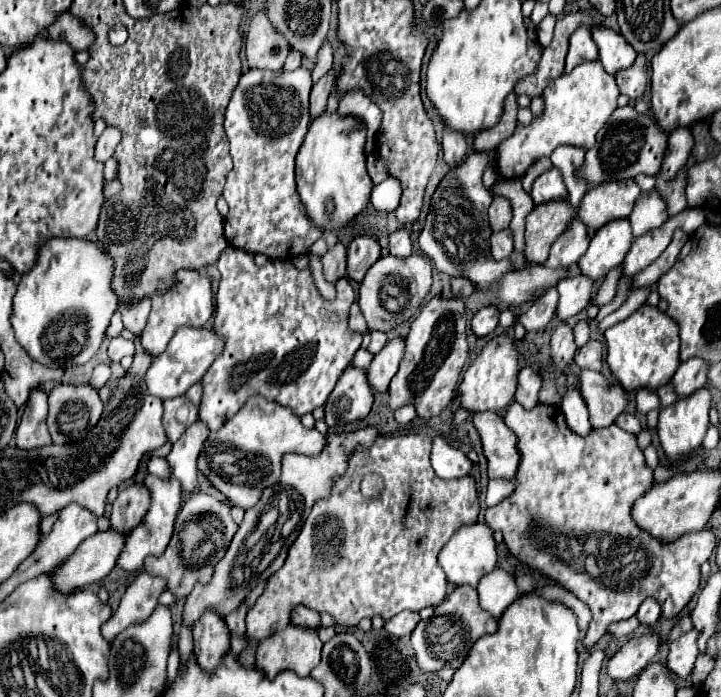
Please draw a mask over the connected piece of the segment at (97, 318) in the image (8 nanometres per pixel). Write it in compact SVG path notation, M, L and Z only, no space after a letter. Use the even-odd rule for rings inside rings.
M50 239L38 249L34 269L22 275L14 295L12 327L16 341L46 367L76 367L88 363L100 349L110 317L118 309L112 289L114 261L88 239Z

